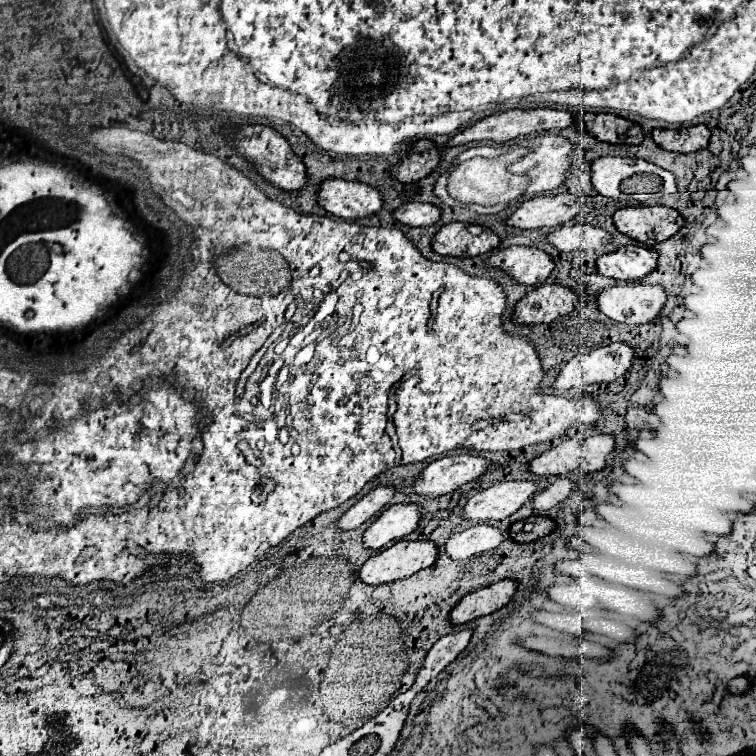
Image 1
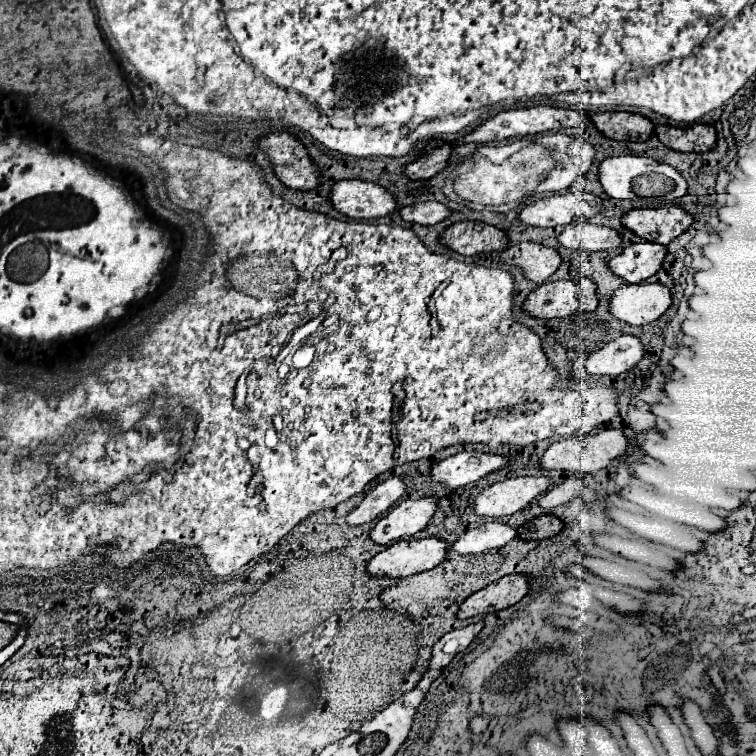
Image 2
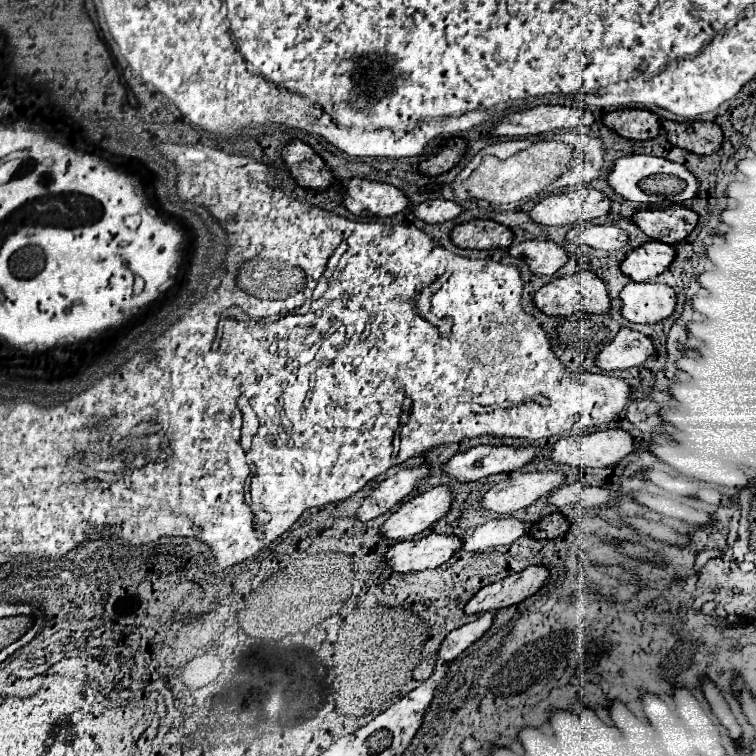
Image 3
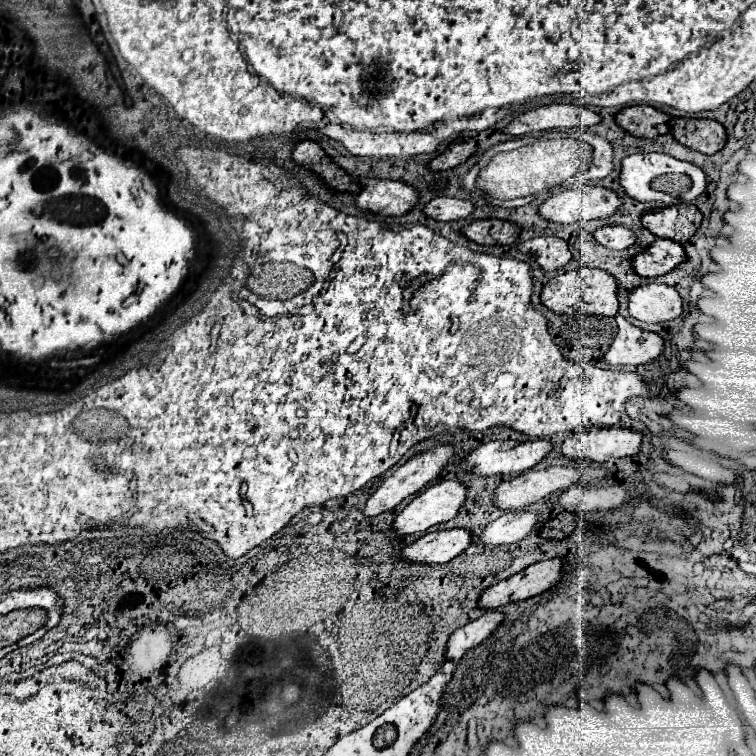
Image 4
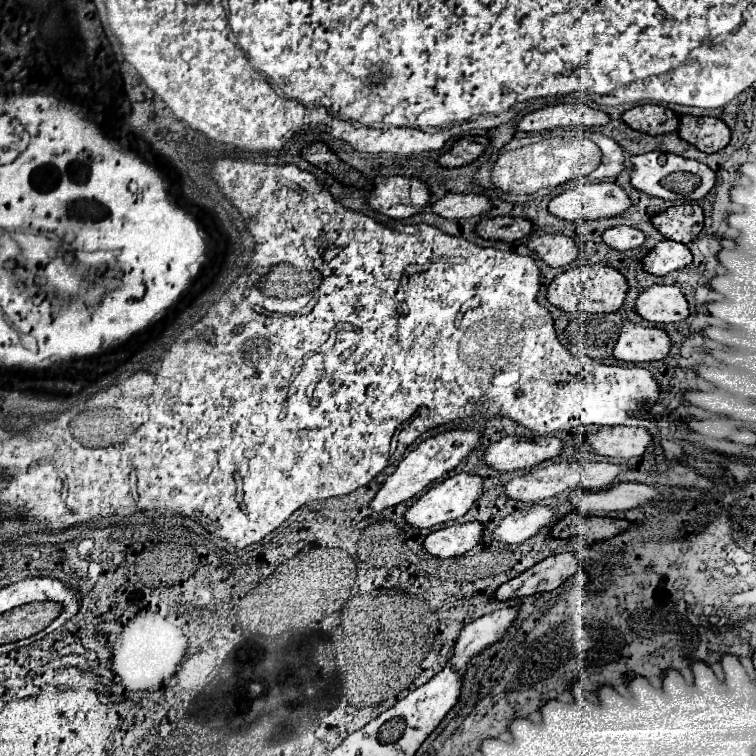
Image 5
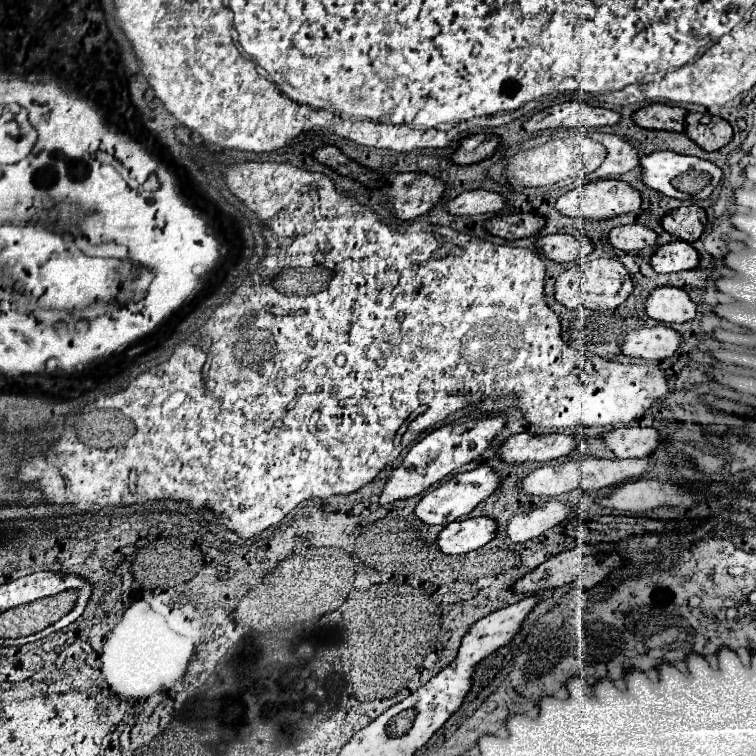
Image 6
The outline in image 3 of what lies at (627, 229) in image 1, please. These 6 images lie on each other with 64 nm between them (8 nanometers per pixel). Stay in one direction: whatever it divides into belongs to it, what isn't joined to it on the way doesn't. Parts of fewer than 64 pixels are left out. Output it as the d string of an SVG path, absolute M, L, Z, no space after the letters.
M670 204L658 210L640 210L632 216L632 220L652 240L676 244L696 228L698 214L682 204Z

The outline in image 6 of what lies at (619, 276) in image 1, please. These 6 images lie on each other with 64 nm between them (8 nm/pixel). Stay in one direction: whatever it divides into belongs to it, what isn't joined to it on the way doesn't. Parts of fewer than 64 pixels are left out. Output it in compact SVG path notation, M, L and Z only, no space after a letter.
M676 240L676 242L660 246L658 252L652 256L650 264L660 274L684 272L684 270L698 268L700 256L692 244L688 244L684 240Z

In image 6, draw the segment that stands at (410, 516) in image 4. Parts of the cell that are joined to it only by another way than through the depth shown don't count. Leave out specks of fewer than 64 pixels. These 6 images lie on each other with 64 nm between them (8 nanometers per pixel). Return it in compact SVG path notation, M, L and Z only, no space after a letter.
M478 466L470 472L462 472L462 474L456 474L454 478L450 478L446 484L430 490L422 500L420 504L416 506L414 514L426 522L426 524L442 524L442 526L448 526L450 522L454 520L460 520L462 516L468 516L482 500L486 500L488 496L492 496L496 490L500 490L502 486L502 476L490 468L490 466Z

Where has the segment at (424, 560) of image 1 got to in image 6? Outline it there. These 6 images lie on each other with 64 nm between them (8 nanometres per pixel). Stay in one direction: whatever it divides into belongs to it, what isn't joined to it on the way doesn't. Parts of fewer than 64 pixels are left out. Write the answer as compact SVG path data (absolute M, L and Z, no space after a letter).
M490 516L466 518L448 524L440 536L438 546L444 554L464 554L488 544L498 530L498 522Z

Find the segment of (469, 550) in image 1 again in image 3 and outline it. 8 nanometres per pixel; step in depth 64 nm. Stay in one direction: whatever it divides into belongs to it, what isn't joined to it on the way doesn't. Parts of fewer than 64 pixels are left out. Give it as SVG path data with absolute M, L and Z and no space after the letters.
M504 516L492 522L486 522L480 526L472 536L464 538L464 550L484 550L490 546L500 546L500 544L512 544L526 532L526 522L518 520L514 516Z

